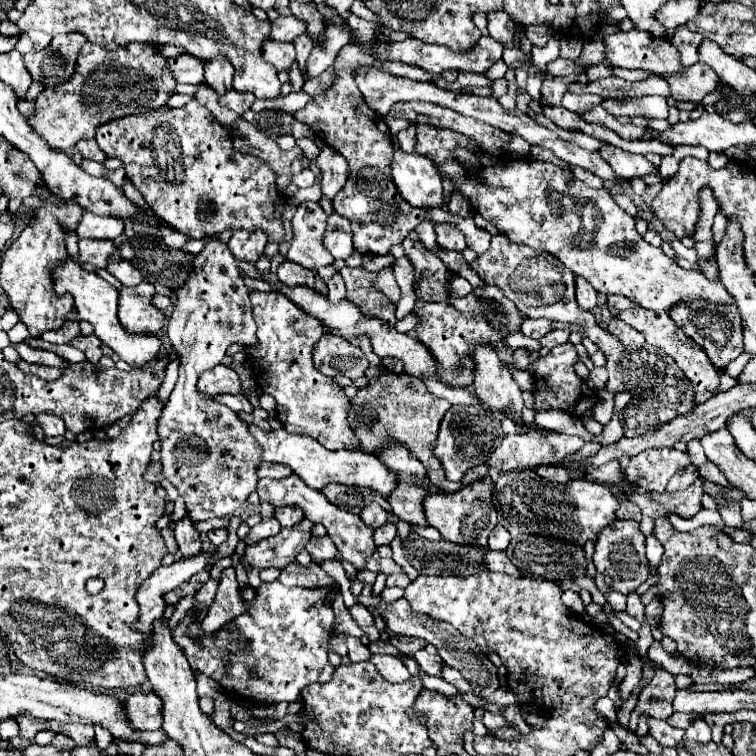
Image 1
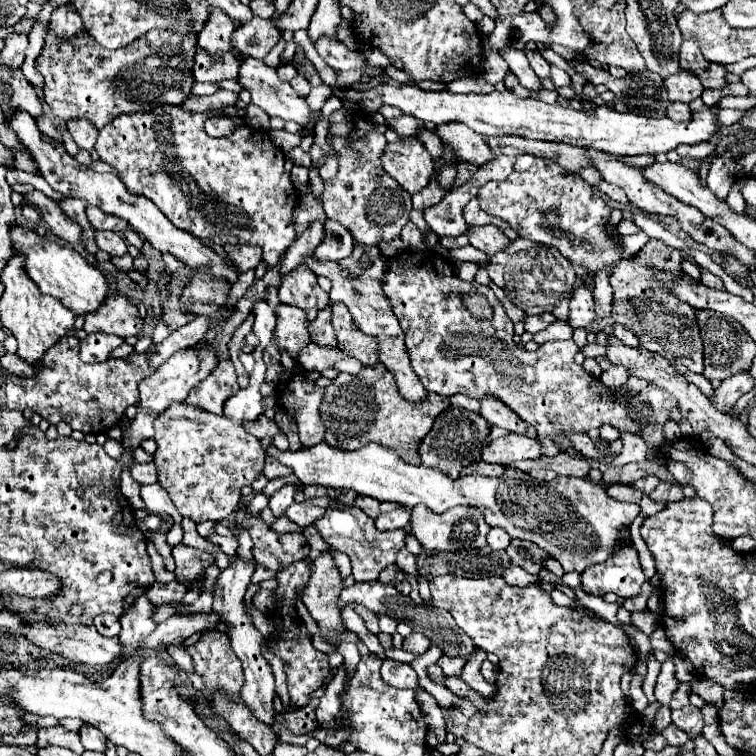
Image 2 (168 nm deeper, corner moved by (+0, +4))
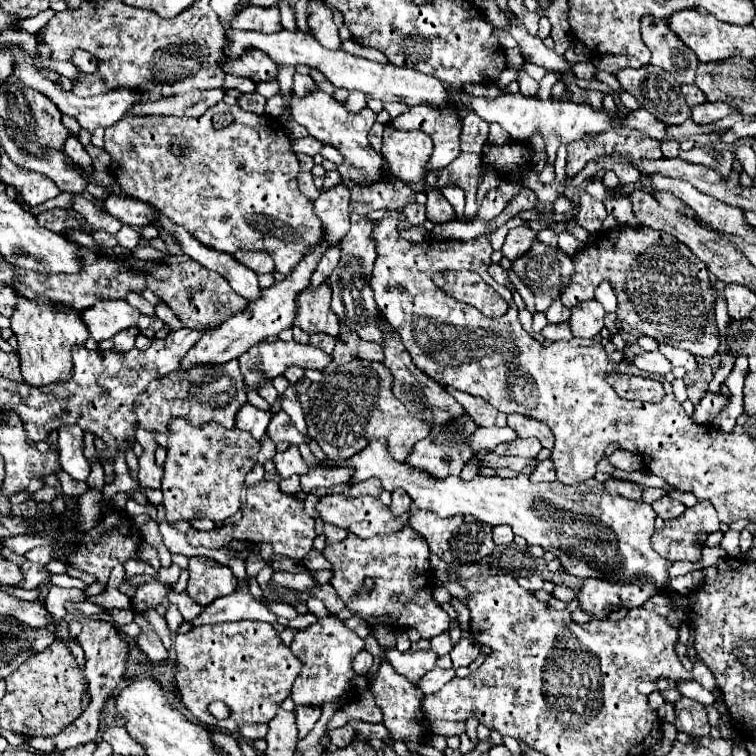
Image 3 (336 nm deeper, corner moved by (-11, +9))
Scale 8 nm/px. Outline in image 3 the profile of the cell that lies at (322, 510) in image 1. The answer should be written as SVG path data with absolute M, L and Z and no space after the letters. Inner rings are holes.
M325 523L327 547L325 555L333 565L331 585L337 589L339 597L347 601L347 609L355 611L361 619L373 625L389 625L395 629L413 627L421 633L423 639L431 639L449 629L449 615L435 603L431 591L421 593L423 587L431 581L431 565L429 565L429 547L427 541L411 529L411 525L401 527L395 533L375 535L373 539L361 539L347 529L339 529L337 525ZM371 577L375 581L375 589L367 595L357 589L363 585L363 579Z

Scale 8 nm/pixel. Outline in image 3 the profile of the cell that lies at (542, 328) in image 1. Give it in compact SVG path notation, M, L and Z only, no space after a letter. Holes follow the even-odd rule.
M555 301L547 311L545 311L545 317L549 323L563 323L563 321L569 321L569 315L571 311L561 303L561 301Z

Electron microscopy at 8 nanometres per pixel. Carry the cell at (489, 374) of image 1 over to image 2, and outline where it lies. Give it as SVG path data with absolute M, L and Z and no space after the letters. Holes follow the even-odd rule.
M482 398L482 408L480 414L498 428L506 428L508 432L514 434L524 434L524 436L536 436L536 428L526 424L522 418L518 418L508 406L504 406L498 398Z

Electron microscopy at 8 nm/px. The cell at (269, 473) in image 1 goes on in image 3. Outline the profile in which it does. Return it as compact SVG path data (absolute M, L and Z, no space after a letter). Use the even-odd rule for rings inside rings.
M291 445L285 453L277 453L275 459L273 459L273 463L275 463L277 473L279 473L283 479L287 479L287 477L291 477L291 475L303 475L303 473L309 471L307 463L301 459L299 449L297 449L295 445Z

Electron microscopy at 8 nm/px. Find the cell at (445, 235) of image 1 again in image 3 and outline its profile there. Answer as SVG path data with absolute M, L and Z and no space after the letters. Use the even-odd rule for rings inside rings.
M441 191L427 193L427 219L433 221L435 225L457 219L453 205L445 199L445 195Z

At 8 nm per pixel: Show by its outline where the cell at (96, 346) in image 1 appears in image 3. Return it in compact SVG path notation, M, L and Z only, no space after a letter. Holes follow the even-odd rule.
M131 327L131 329L123 329L121 333L117 333L115 337L113 337L113 351L129 351L129 349L133 349L135 347L135 337L137 337L137 333L139 333L139 329L137 327Z

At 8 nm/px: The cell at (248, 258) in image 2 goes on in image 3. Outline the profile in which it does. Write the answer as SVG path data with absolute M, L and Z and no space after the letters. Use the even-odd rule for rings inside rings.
M235 251L233 257L245 267L253 269L257 275L273 273L273 259L271 255L267 255L267 251Z

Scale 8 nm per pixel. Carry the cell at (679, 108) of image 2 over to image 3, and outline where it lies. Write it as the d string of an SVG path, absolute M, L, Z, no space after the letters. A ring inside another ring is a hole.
M705 101L701 105L695 105L691 107L691 119L699 125L707 125L707 123L717 123L719 119L723 119L725 115L729 115L733 111L733 107L729 107L727 103L711 103L711 101Z

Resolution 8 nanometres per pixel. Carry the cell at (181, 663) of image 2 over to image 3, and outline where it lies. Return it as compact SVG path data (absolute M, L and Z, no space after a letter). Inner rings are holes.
M169 603L169 607L167 607L167 613L165 613L165 619L167 619L167 625L169 625L169 631L171 631L171 635L175 637L175 635L179 633L179 627L181 627L181 623L183 623L183 617L181 617L179 609L177 609L173 603Z

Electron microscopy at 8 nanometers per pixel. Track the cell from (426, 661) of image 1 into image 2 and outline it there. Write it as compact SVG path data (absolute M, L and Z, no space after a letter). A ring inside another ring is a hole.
M442 656L438 660L438 666L444 670L446 676L458 676L462 672L464 664L466 664L466 660L462 656L450 656L450 658L448 656Z

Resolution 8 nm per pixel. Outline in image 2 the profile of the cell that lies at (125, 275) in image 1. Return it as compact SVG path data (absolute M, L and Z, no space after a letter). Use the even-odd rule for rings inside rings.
M96 232L96 244L100 250L106 250L110 256L126 254L126 242L114 232Z

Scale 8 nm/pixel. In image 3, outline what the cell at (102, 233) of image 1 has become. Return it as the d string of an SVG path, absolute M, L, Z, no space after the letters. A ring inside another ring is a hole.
M127 195L107 197L103 201L103 207L107 209L107 213L111 213L115 219L119 219L123 225L129 225L129 227L145 227L145 225L153 223L153 219L155 219L155 215L147 203L127 197Z

